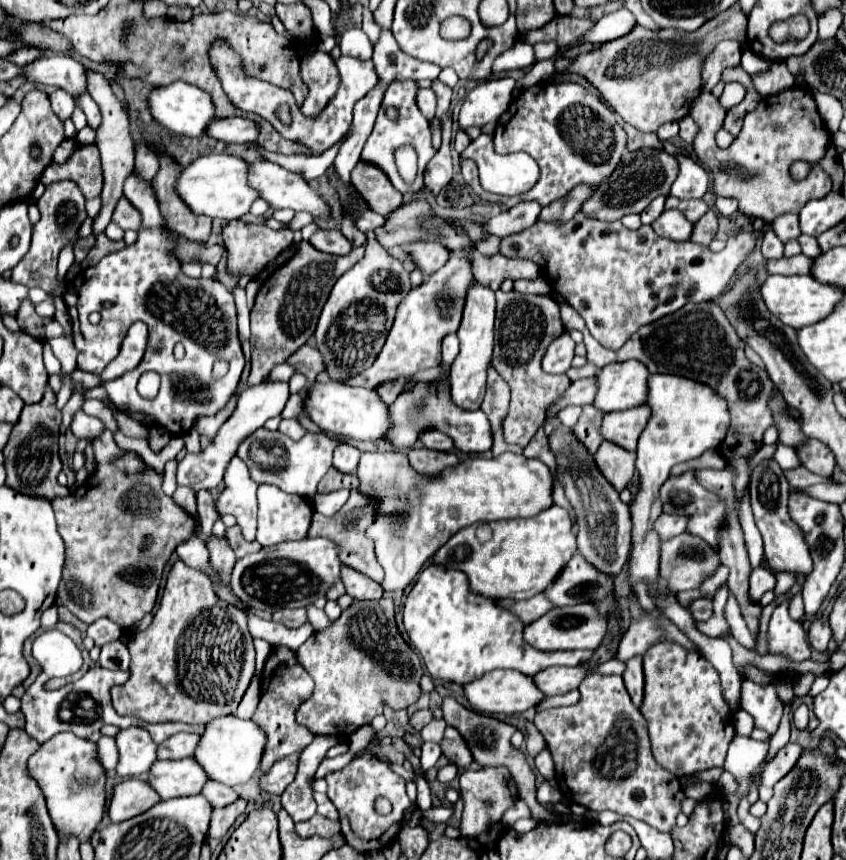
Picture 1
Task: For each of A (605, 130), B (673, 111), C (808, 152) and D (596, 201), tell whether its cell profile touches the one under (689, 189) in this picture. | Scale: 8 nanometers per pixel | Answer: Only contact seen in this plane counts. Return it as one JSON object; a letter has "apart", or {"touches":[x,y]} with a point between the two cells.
{"A":"apart","B":"apart","C":{"touches":[704,167]},"D":{"touches":[677,174]}}

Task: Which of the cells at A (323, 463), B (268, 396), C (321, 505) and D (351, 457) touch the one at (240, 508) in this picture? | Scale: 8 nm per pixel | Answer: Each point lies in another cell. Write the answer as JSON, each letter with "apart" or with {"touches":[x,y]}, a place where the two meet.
{"A":{"touches":[248,469]},"B":{"touches":[227,466]},"C":"apart","D":"apart"}

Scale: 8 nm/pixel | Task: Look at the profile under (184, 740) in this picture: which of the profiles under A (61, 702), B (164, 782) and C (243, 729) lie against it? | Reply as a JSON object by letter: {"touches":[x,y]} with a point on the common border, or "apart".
{"A":{"touches":[178,732]},"B":{"touches":[174,759]},"C":{"touches":[196,745]}}

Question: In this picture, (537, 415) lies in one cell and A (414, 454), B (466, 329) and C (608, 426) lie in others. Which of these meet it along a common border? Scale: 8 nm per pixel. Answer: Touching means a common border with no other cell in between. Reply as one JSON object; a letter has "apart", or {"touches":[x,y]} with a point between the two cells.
{"A":"apart","B":{"touches":[493,329]},"C":"apart"}

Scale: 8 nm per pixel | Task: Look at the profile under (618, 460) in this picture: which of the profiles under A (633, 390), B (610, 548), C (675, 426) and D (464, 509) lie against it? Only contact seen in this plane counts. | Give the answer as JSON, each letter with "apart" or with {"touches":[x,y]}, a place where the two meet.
{"A":"apart","B":{"touches":[604,476]},"C":{"touches":[635,461]},"D":"apart"}

